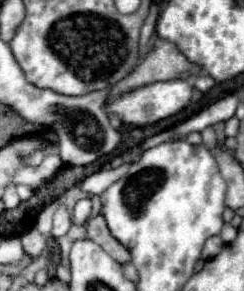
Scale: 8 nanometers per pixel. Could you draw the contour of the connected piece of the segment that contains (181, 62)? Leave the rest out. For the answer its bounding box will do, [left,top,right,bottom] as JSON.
[108,39,202,97]

